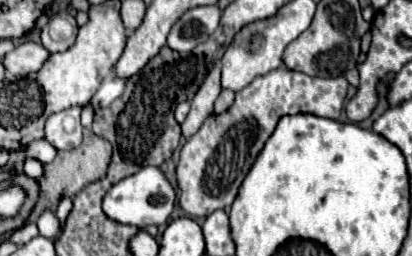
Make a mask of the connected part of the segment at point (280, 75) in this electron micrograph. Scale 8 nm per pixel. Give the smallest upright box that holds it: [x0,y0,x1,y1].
[176,66,348,216]

